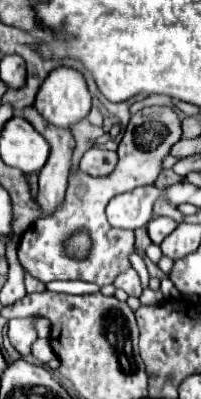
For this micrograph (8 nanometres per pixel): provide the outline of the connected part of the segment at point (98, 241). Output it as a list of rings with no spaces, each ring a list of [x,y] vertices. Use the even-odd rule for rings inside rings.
[[[151,106],[151,108],[143,108],[137,114],[133,114],[123,134],[123,140],[119,144],[117,168],[109,176],[101,176],[101,178],[93,178],[93,176],[81,172],[79,168],[73,170],[69,174],[69,186],[67,186],[63,204],[59,204],[59,208],[51,216],[37,220],[21,236],[17,254],[19,254],[19,262],[23,264],[23,268],[27,268],[29,274],[39,278],[41,282],[83,280],[83,282],[93,282],[97,286],[113,284],[113,280],[121,272],[131,268],[129,254],[135,250],[133,248],[135,234],[113,228],[105,218],[105,206],[113,196],[117,196],[121,192],[129,192],[137,186],[153,184],[161,172],[163,158],[169,154],[169,148],[179,138],[181,138],[181,120],[177,118],[177,114],[171,108]],[[79,228],[87,228],[91,234],[91,240],[93,240],[93,248],[91,248],[91,254],[87,260],[73,260],[73,258],[65,256],[65,250],[63,250],[65,238]]]

